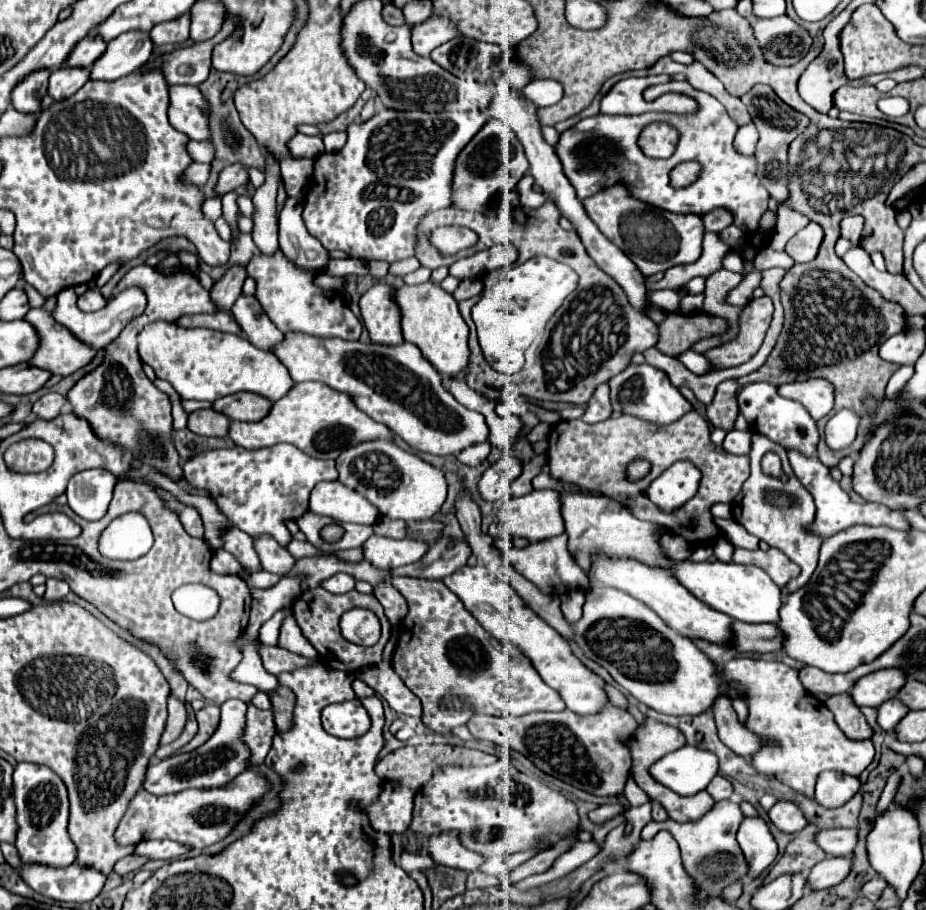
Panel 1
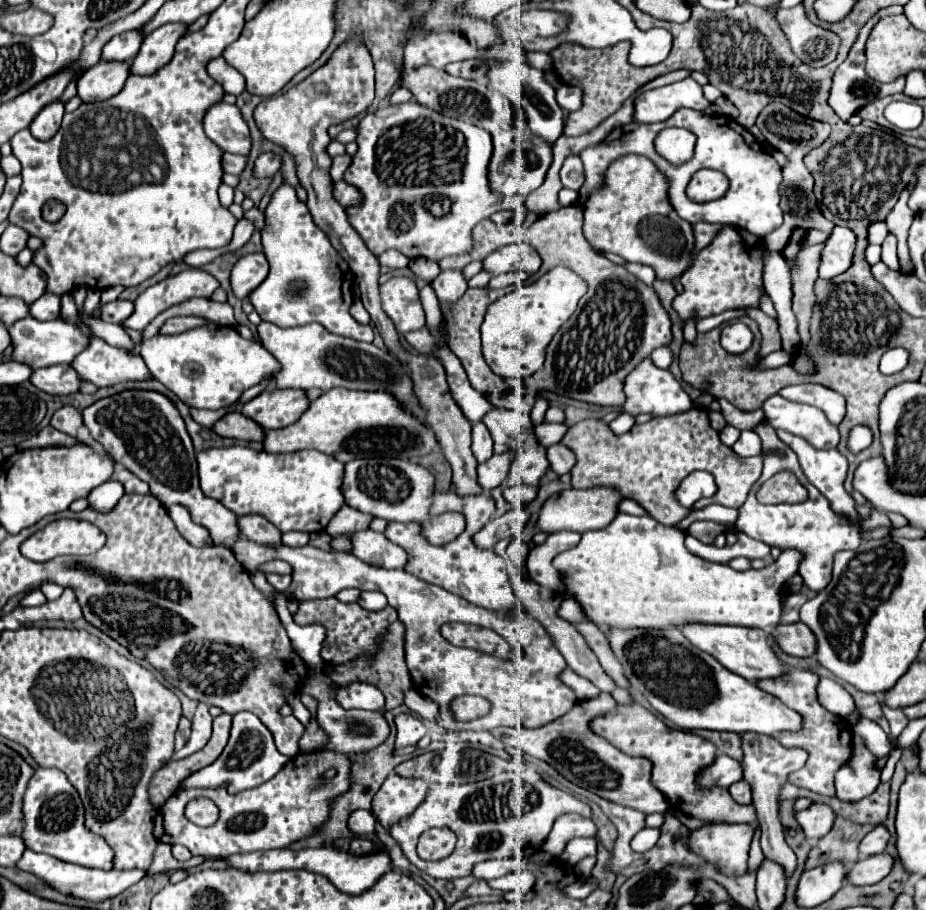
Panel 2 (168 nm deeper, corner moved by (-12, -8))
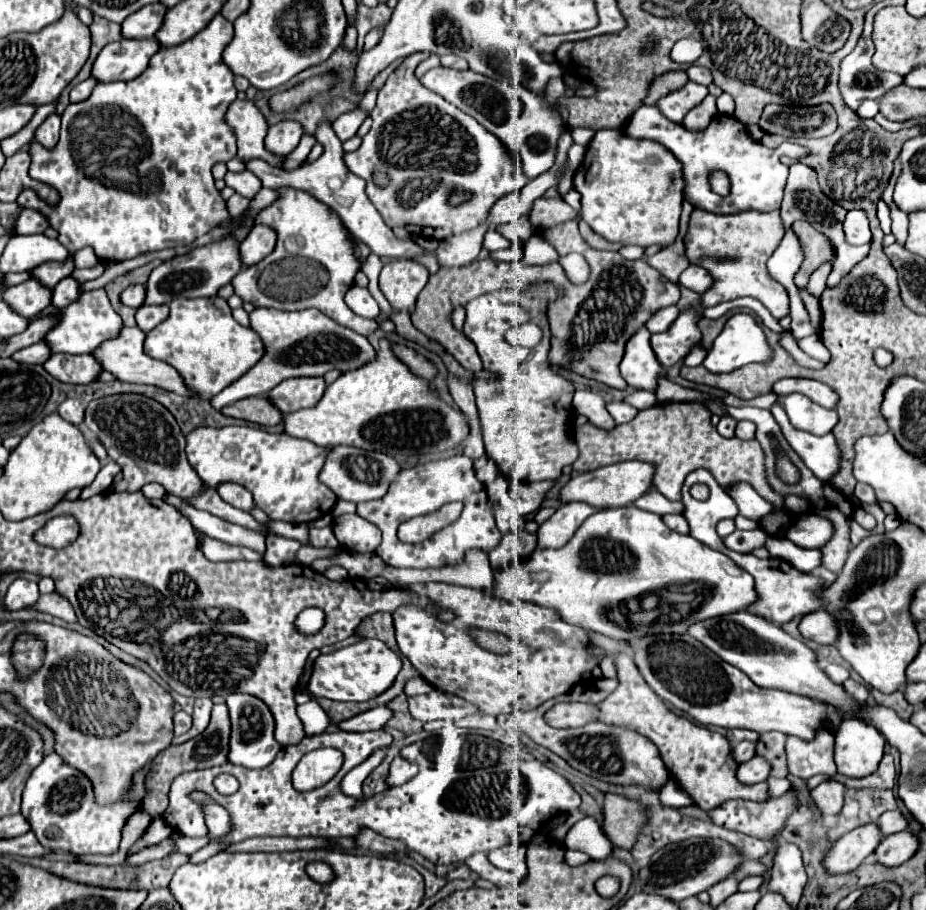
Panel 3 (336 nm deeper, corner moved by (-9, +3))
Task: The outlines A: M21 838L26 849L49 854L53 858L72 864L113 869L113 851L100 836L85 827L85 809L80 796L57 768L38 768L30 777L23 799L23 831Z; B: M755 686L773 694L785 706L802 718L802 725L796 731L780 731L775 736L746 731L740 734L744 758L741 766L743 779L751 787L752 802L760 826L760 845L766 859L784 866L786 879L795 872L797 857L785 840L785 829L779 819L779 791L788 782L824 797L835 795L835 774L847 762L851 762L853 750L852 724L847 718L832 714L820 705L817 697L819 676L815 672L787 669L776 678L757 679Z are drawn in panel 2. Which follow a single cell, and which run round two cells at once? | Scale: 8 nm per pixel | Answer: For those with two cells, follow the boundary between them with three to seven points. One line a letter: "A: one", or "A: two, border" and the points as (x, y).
A: one
B: two, border (775, 736), (787, 747), (800, 747), (807, 754), (803, 766), (792, 771), (787, 781)

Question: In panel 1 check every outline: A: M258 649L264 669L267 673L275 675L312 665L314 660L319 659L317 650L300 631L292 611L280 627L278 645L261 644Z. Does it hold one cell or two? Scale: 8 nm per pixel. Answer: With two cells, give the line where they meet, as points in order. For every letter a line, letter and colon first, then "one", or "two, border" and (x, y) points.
A: two, border (278, 645), (296, 653), (313, 660)

